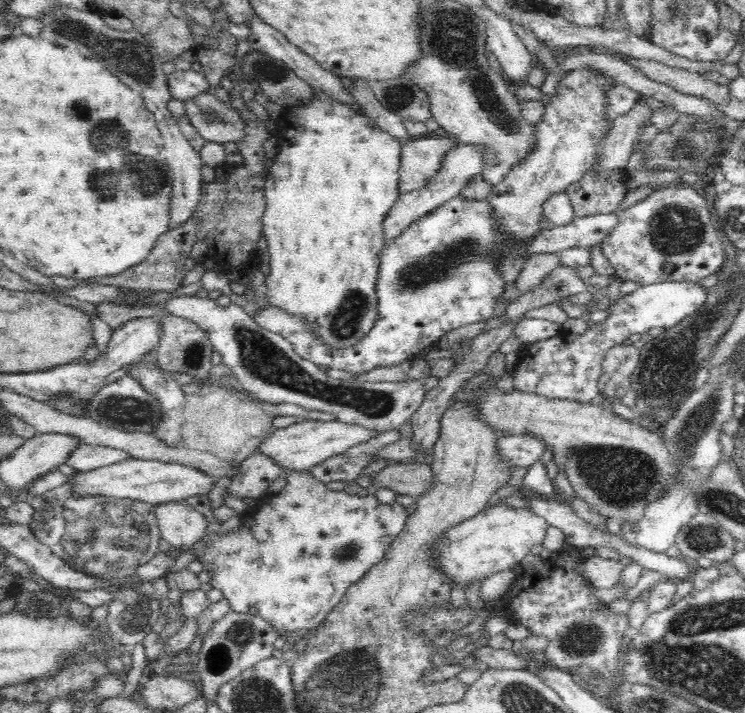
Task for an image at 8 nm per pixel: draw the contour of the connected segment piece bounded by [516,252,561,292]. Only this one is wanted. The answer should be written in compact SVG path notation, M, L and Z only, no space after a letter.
M535 252L528 258L528 264L522 272L522 278L518 282L518 289L522 292L531 291L546 275L556 270L561 265L559 253Z

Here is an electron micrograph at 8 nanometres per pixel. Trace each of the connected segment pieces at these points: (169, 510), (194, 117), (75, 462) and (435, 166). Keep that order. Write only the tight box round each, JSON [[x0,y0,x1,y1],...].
[[153,499,207,545],[179,91,248,149],[66,443,132,471],[399,136,461,194]]

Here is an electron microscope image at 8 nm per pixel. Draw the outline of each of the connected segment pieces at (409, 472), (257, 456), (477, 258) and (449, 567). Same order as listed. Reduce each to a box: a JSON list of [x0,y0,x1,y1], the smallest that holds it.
[[370,465,430,497],[229,448,291,500],[254,197,503,374],[441,502,550,585]]

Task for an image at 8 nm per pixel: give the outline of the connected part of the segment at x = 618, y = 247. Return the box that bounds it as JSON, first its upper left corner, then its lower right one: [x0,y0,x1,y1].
[600,185,724,286]

